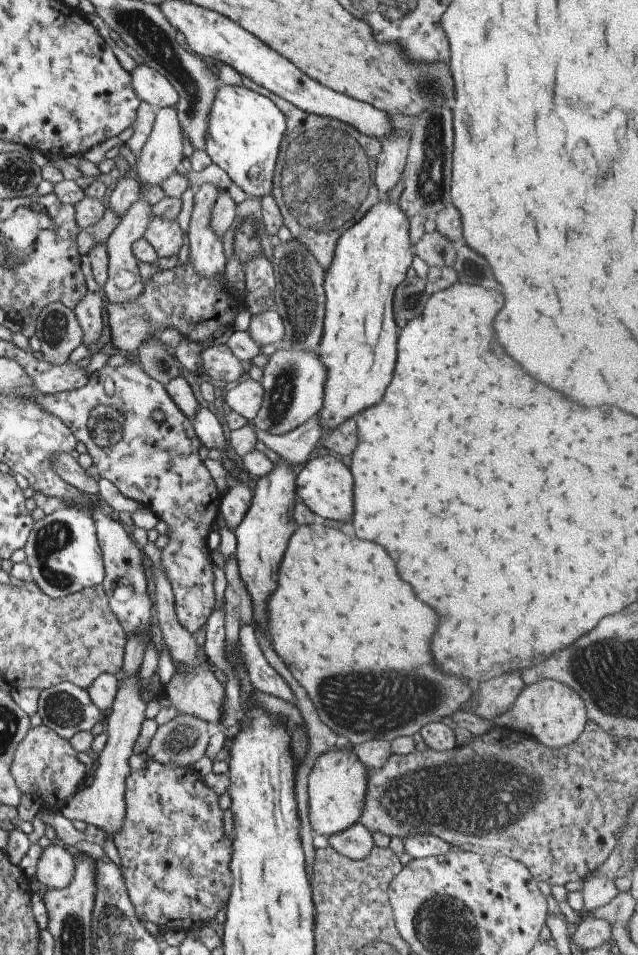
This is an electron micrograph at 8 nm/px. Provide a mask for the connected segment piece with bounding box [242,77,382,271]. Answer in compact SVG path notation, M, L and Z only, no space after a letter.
M242 77L242 86L274 102L284 116L286 127L276 158L271 196L275 199L284 226L292 238L299 241L326 271L332 263L337 239L379 200L374 185L374 170L382 146L375 137L362 135L347 123L329 117L309 116L293 106L293 103L279 98L248 78Z

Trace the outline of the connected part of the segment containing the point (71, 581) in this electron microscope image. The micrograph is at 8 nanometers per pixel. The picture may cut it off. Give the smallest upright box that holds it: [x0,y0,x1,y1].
[22,505,104,598]

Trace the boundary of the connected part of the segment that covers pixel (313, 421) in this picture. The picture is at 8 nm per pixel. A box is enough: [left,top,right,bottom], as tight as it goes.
[253,414,320,466]

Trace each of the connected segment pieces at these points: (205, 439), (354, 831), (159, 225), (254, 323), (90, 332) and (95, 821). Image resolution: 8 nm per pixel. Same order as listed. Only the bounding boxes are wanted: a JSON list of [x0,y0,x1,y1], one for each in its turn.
[[190,407,235,466],[328,821,374,860],[142,217,183,258],[246,309,285,346],[73,290,101,350],[59,673,147,836]]

